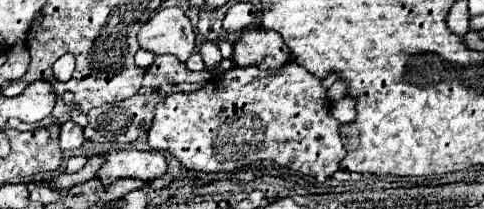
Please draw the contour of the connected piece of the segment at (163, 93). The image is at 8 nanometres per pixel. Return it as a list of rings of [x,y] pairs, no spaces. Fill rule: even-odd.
[[[171,54],[155,56],[153,64],[145,72],[143,86],[139,88],[139,92],[119,104],[125,110],[105,110],[93,120],[91,120],[91,110],[87,112],[89,124],[85,126],[85,138],[93,140],[93,142],[135,142],[137,138],[145,136],[145,132],[151,128],[155,104],[159,104],[161,100],[165,100],[169,94],[175,94],[175,92],[193,92],[193,90],[205,86],[209,80],[211,80],[211,72],[207,72],[207,70],[191,72],[183,62],[179,62]]]

